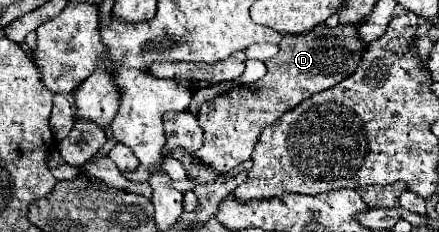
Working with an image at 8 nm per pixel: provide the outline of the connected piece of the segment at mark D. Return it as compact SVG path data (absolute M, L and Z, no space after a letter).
M364 22L338 24L336 28L318 24L306 34L284 34L280 40L280 52L264 62L268 68L264 78L252 84L236 86L230 92L202 104L198 112L198 124L204 132L204 144L196 156L222 174L250 160L256 140L266 126L276 122L284 112L292 110L302 100L336 86L356 72L364 50L368 48L358 34L362 24Z

